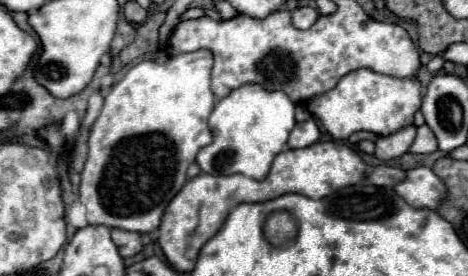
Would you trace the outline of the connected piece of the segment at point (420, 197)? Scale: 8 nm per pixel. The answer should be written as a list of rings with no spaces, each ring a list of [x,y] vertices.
[[[415,167],[405,173],[405,179],[393,187],[399,197],[405,197],[415,209],[433,209],[445,201],[445,183],[429,167]]]

